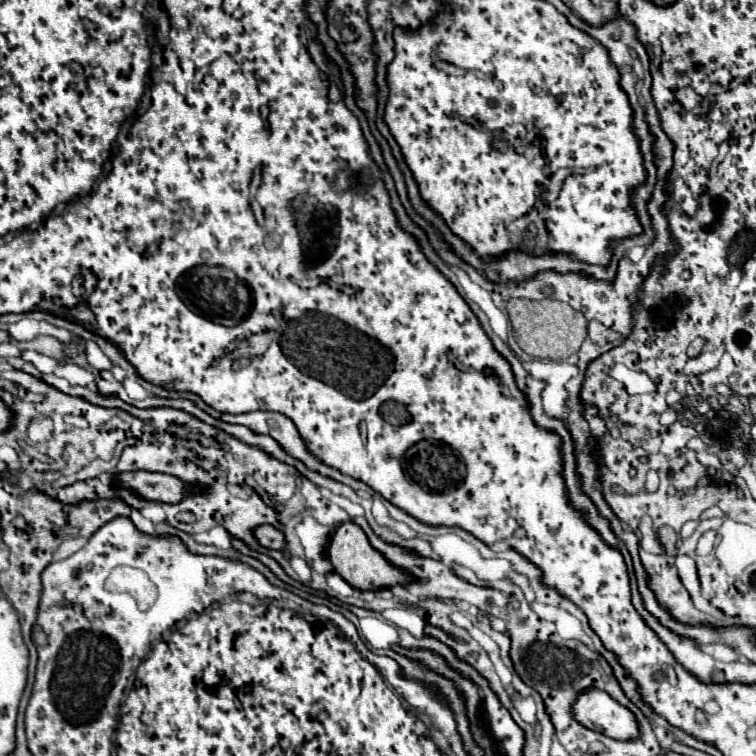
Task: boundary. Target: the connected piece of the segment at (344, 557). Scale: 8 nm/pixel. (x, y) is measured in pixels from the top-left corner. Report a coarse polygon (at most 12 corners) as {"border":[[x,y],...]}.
{"border":[[352,521],[334,529],[326,557],[360,591],[412,579],[372,549]]}

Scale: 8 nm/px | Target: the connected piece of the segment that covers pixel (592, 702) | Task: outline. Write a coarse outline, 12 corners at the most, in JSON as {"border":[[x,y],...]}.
{"border":[[602,689],[572,705],[580,725],[612,739],[638,737],[634,715]]}

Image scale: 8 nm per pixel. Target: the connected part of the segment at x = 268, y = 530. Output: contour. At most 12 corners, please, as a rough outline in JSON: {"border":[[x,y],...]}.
{"border":[[272,525],[254,531],[266,549],[284,549],[284,533]]}

